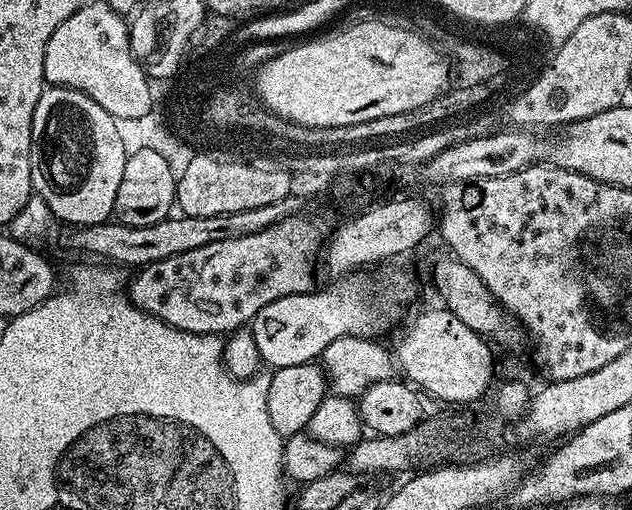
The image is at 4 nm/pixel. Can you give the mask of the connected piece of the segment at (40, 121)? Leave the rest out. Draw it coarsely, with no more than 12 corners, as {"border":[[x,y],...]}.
{"border":[[90,95],[34,107],[32,187],[53,218],[113,216],[129,150]]}

